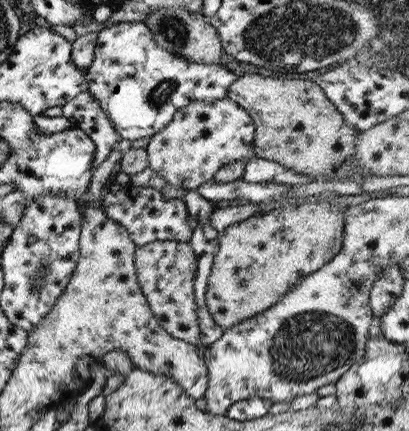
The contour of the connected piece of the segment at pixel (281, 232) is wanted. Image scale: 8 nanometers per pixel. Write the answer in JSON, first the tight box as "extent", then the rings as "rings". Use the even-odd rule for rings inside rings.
{"extent":[204,201,344,330],"rings":[[[303,201],[303,204],[299,206],[284,206],[283,208],[275,208],[274,210],[268,211],[262,215],[248,217],[245,220],[239,221],[238,223],[231,224],[223,230],[216,233],[215,241],[216,249],[213,255],[213,262],[208,270],[204,297],[205,304],[213,322],[222,330],[231,328],[247,317],[251,318],[264,310],[267,310],[270,306],[273,306],[294,284],[301,282],[301,279],[308,274],[319,270],[327,262],[331,261],[331,258],[335,257],[335,254],[339,252],[342,247],[342,240],[344,239],[344,208],[339,206],[338,203],[329,205],[327,201],[314,201],[309,202]]]}

